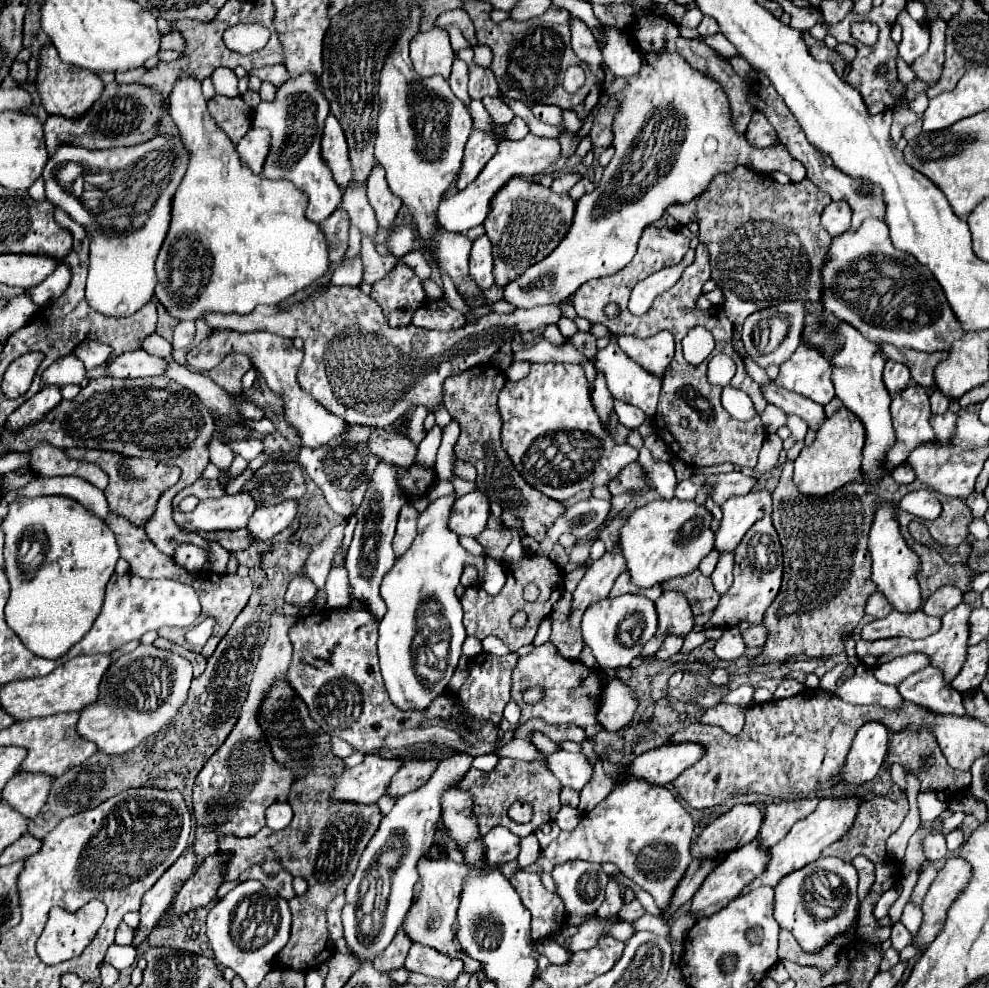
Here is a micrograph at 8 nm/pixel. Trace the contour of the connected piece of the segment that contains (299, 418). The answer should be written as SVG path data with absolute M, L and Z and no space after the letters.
M213 329L207 339L203 339L195 349L187 353L187 363L197 371L209 371L217 367L229 353L241 353L251 359L251 365L263 375L269 389L273 389L285 407L285 421L297 431L303 447L323 447L327 441L341 437L349 431L349 423L339 419L337 415L329 413L325 407L315 403L297 383L297 371L301 367L303 351L295 349L293 341L269 331L257 331L257 333L237 333L231 329Z

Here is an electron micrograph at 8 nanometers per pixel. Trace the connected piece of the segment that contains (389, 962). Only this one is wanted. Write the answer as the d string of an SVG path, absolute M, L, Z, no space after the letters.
M403 929L397 931L393 943L391 943L383 953L379 953L379 955L373 959L373 967L375 967L377 971L391 971L391 969L403 967L405 955L409 953L409 947L411 947L409 935L407 935Z

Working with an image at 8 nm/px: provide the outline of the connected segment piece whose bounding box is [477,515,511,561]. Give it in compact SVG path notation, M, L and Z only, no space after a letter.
M491 515L489 519L489 527L481 533L481 537L477 537L479 543L483 543L483 547L487 547L489 555L497 561L503 561L503 549L509 545L511 541L511 533L503 533L499 531L499 521Z

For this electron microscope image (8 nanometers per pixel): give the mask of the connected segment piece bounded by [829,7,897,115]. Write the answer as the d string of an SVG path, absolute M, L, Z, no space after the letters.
M873 7L871 13L869 13L869 21L875 21L877 27L879 27L879 39L877 39L875 45L863 45L863 43L853 39L853 35L851 35L851 21L855 19L853 15L847 15L841 23L837 23L835 27L829 27L829 33L837 41L851 43L851 45L857 47L857 57L851 63L847 83L861 91L861 95L863 95L869 111L873 111L873 115L895 109L895 105L897 105L897 101L891 93L891 85L897 81L897 43L891 39L891 21L889 21L889 17L881 17L879 9L881 7Z

